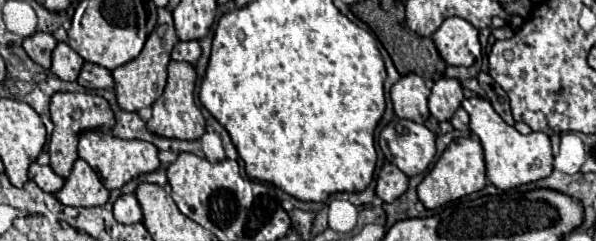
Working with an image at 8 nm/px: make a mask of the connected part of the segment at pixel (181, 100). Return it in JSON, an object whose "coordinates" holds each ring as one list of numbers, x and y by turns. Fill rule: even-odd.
{"coordinates":[[170,61,168,65,168,83,164,93,152,105,152,117,146,123,148,131,170,137,170,139,200,139,204,135,204,117,194,103,194,85,196,85,196,71,190,63]]}

